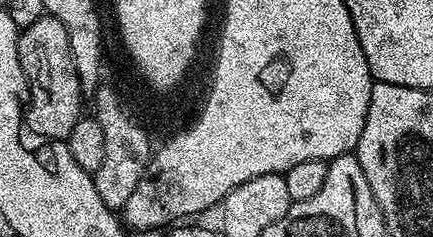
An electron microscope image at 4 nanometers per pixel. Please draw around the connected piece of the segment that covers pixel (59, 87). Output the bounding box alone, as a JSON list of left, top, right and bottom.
[18,16,84,142]

